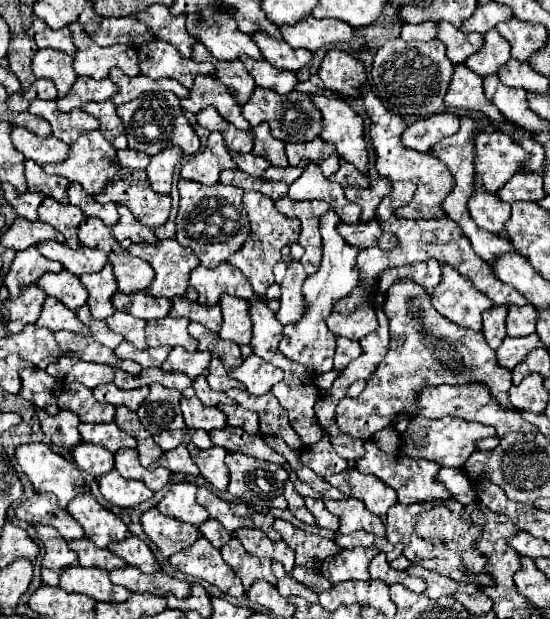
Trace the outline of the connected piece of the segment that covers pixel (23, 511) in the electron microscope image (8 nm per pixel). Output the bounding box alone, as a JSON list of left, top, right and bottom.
[16,494,84,540]

